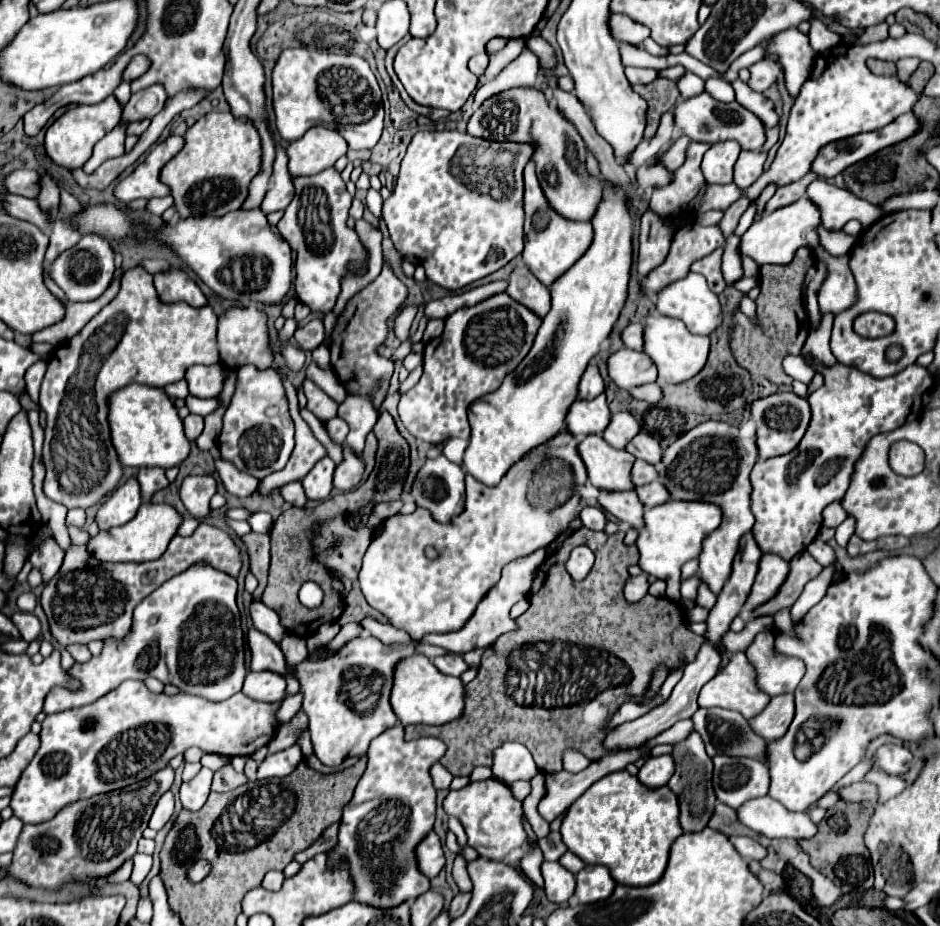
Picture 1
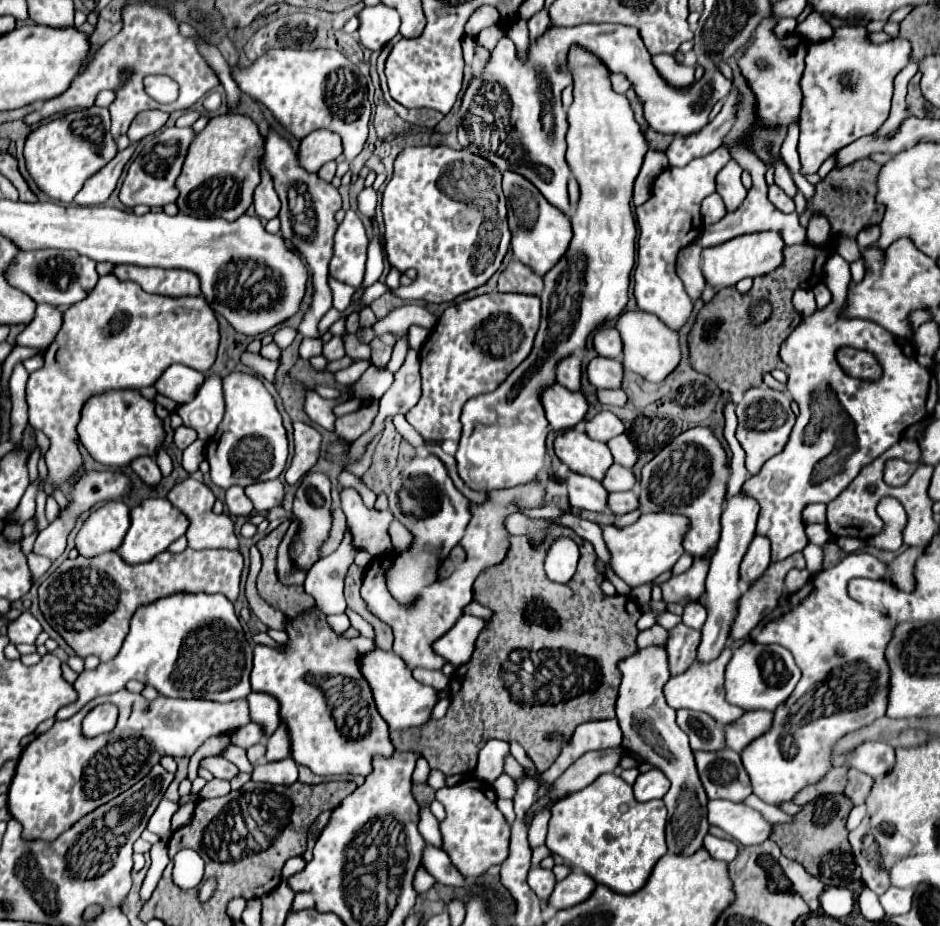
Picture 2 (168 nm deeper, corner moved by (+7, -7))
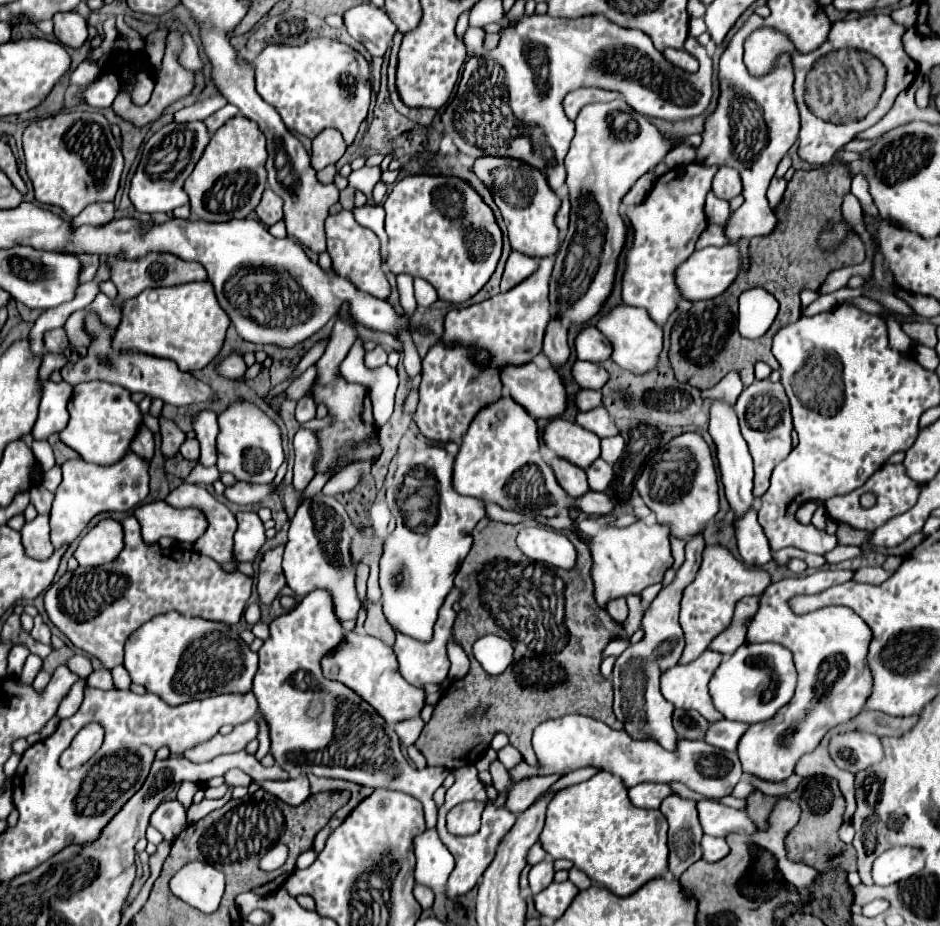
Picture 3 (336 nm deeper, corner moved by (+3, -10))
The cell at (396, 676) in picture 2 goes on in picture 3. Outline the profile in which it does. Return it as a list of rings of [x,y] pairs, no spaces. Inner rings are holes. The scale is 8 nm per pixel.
[[[347,632],[339,650],[327,654],[327,658],[321,660],[321,666],[327,678],[339,680],[351,690],[355,690],[359,696],[367,698],[367,702],[385,718],[387,724],[397,724],[415,718],[425,706],[425,690],[405,682],[405,678],[399,674],[393,648],[385,646],[379,638]]]

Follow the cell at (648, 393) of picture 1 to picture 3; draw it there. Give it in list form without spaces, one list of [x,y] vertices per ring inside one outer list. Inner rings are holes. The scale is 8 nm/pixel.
[[[581,390],[577,394],[577,406],[579,410],[587,412],[587,410],[593,410],[593,406],[603,406],[603,396],[597,392],[597,390]]]

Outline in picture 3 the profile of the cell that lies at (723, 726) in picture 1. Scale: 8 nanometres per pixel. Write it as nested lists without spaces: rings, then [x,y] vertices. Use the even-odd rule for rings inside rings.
[[[675,710],[673,714],[673,728],[677,730],[679,738],[703,740],[707,734],[707,726],[709,722],[695,710]]]

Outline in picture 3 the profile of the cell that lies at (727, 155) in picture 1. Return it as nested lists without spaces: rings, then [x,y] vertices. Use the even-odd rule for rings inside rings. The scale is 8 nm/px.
[[[703,164],[673,168],[667,174],[659,176],[645,202],[631,208],[631,212],[627,214],[631,226],[635,228],[635,236],[633,248],[627,250],[623,302],[627,306],[645,308],[659,326],[665,326],[669,316],[677,310],[677,302],[683,298],[679,296],[679,286],[675,286],[675,270],[693,254],[699,234],[707,228],[703,206],[717,170],[719,166]]]

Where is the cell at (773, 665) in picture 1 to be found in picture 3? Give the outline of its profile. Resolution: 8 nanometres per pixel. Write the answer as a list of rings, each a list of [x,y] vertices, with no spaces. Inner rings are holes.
[[[743,644],[735,654],[727,656],[721,666],[715,670],[709,692],[713,698],[715,708],[727,718],[727,720],[739,720],[739,722],[763,722],[777,714],[779,708],[783,708],[795,694],[795,664],[793,654],[781,646],[781,644]]]

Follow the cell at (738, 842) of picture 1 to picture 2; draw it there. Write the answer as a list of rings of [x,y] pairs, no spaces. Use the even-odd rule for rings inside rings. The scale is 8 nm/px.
[[[705,835],[705,841],[703,841],[703,847],[709,851],[709,855],[713,859],[719,859],[719,861],[733,861],[737,857],[737,847],[731,843],[731,841],[725,841],[725,839],[717,839],[713,835]]]

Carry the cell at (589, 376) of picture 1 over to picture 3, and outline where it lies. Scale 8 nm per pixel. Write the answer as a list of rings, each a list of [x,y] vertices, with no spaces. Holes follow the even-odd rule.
[[[551,320],[545,332],[545,344],[543,344],[543,354],[551,360],[553,368],[561,368],[567,364],[571,356],[571,348],[567,342],[567,328],[561,320]]]

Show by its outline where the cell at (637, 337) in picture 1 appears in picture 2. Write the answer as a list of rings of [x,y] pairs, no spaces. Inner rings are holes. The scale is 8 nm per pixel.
[[[613,327],[599,329],[593,335],[593,347],[595,347],[597,355],[609,357],[609,359],[619,359],[619,355],[623,353],[623,345],[621,345],[621,339],[619,339],[619,333]]]

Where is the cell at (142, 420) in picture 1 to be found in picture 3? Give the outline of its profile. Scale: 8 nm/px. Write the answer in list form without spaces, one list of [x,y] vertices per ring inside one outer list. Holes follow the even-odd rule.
[[[103,380],[77,384],[69,402],[69,414],[71,420],[67,428],[59,434],[61,440],[73,450],[77,450],[83,456],[83,460],[103,466],[111,466],[113,462],[123,460],[139,428],[143,426],[143,412],[139,410],[139,404],[131,400],[131,392],[119,384]]]

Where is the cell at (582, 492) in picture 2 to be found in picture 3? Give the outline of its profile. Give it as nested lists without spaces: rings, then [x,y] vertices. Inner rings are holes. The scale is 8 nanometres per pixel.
[[[553,458],[551,466],[553,466],[559,486],[571,498],[581,498],[583,494],[591,492],[589,484],[587,484],[587,474],[579,466],[571,466],[571,462],[565,462],[563,458]]]

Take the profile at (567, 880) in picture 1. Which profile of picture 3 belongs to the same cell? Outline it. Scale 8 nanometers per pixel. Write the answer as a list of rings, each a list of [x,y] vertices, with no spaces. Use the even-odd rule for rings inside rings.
[[[543,860],[543,862],[535,864],[529,872],[529,886],[531,886],[533,894],[539,894],[541,890],[545,890],[553,882],[553,874],[555,874],[553,862]]]

